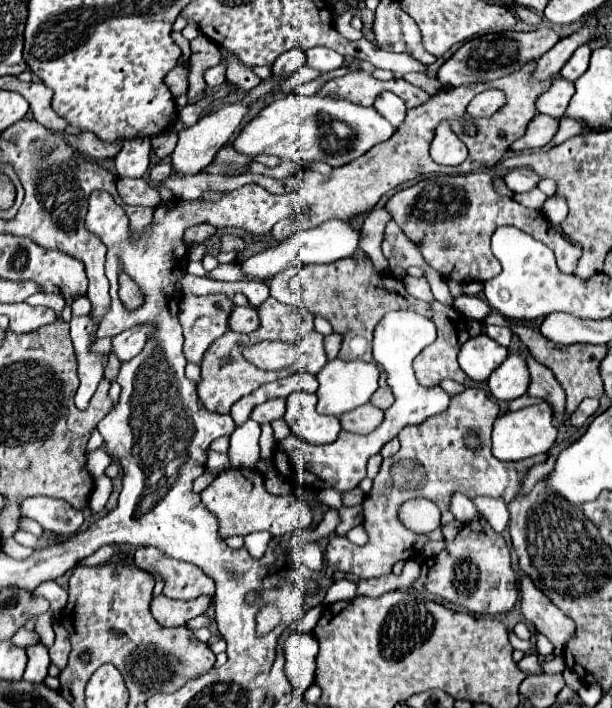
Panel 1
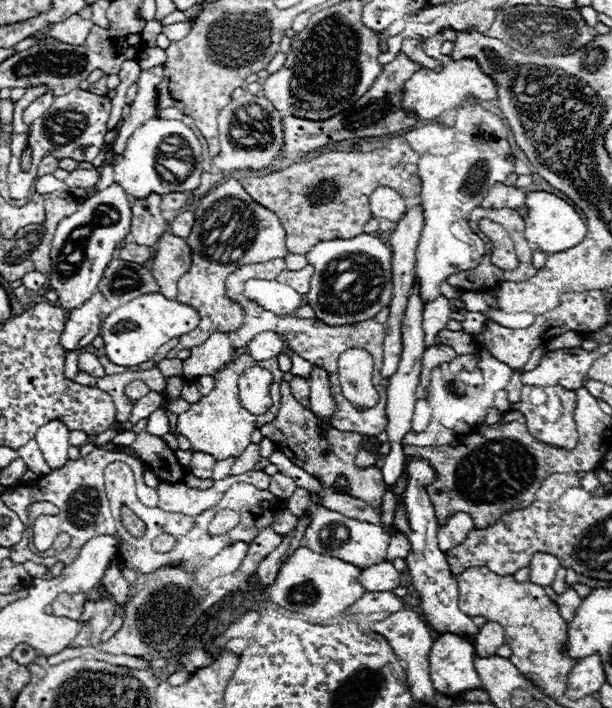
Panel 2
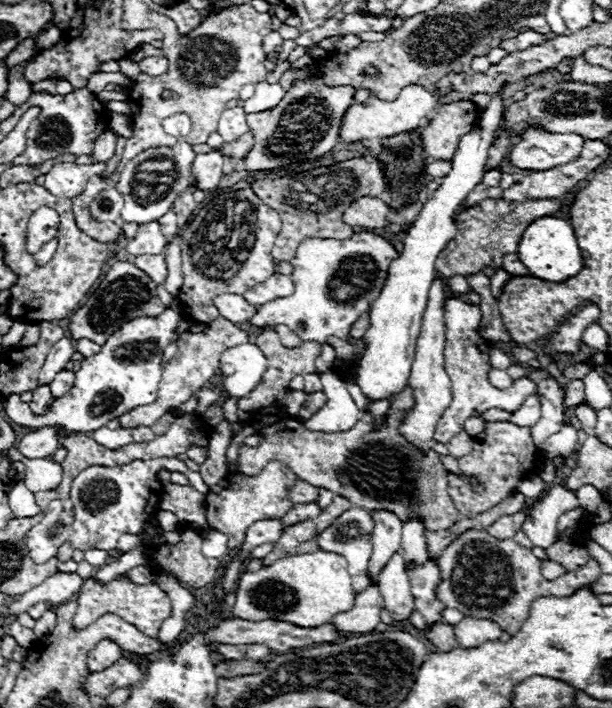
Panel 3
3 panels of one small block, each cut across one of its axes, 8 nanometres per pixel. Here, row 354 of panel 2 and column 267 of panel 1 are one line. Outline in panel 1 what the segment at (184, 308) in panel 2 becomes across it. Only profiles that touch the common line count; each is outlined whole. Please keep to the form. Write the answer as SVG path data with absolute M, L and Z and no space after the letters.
M290 94L268 104L260 114L248 122L234 140L234 148L248 154L274 154L308 168L308 162L322 160L330 166L344 166L376 144L390 140L396 130L382 118L374 106L360 106L334 96L298 96Z

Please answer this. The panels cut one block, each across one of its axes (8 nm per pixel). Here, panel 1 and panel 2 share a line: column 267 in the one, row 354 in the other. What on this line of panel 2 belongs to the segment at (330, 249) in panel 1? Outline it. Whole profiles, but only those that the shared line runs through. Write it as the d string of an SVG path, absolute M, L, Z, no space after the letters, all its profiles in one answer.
M262 332L248 344L248 354L256 362L270 360L270 358L276 358L278 354L282 354L284 346L286 346L286 340L280 334L276 334L276 332Z

